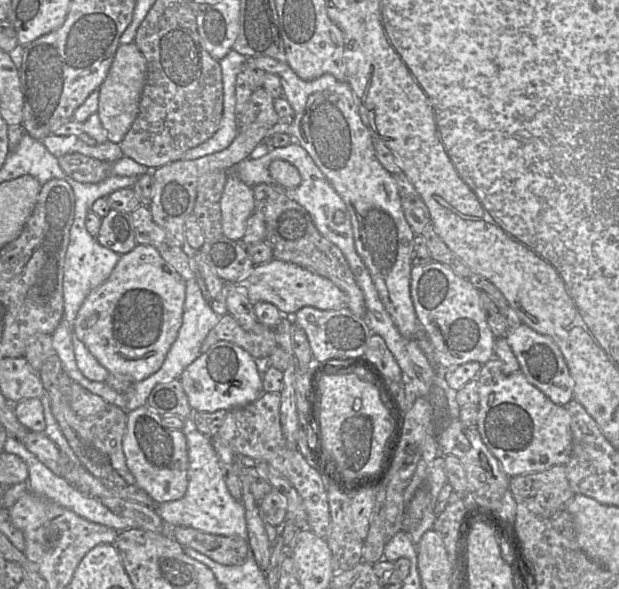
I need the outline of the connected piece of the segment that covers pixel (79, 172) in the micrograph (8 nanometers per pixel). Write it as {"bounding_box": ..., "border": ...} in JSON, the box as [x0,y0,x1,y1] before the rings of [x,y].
{"bounding_box":[59,153,112,183],"border":[[[81,153],[66,154],[59,158],[64,172],[81,183],[99,183],[112,176],[112,164]]]}

